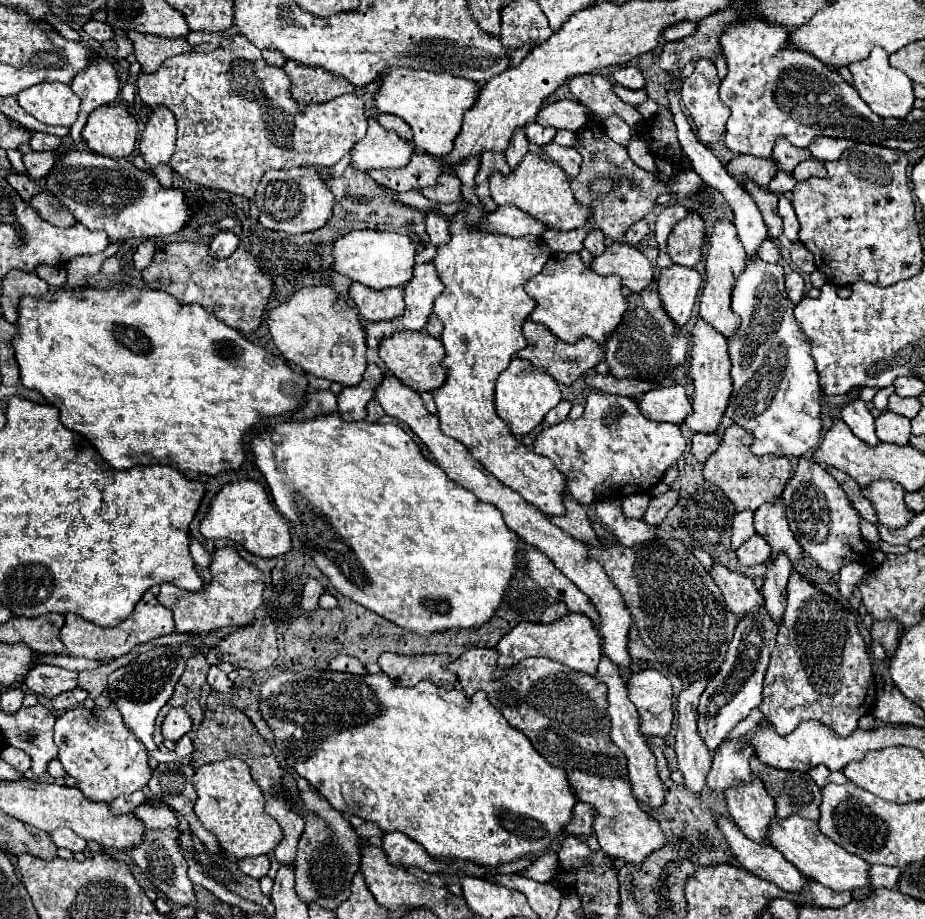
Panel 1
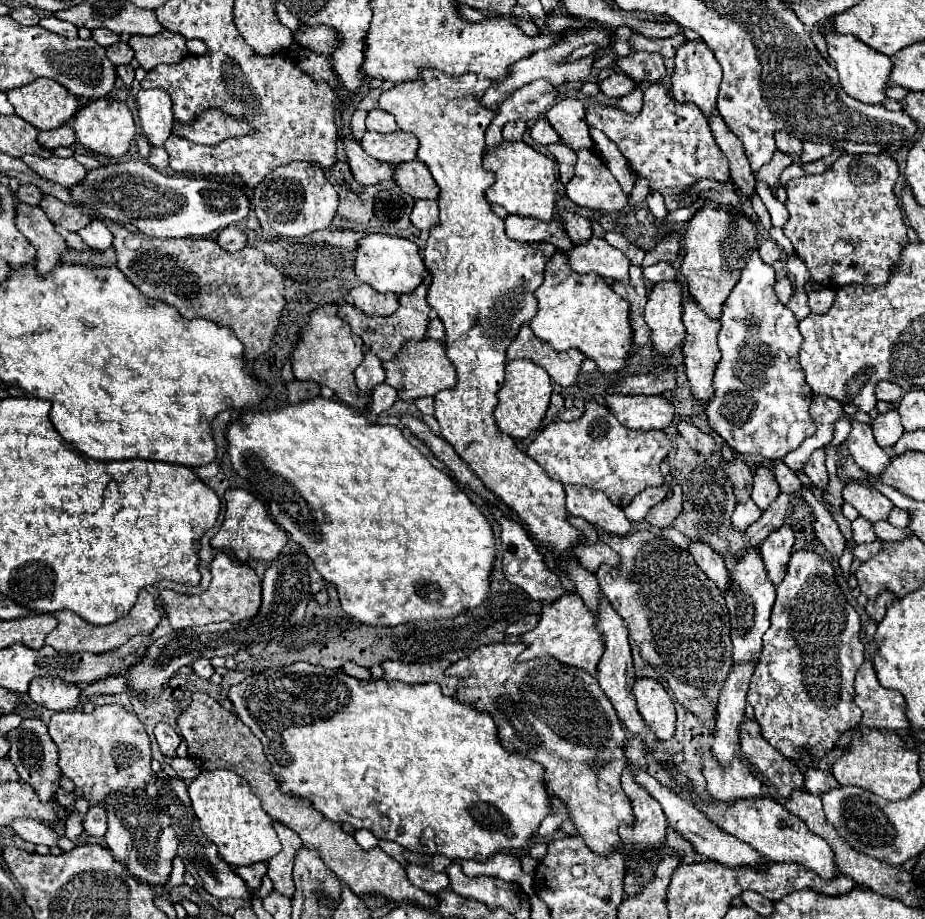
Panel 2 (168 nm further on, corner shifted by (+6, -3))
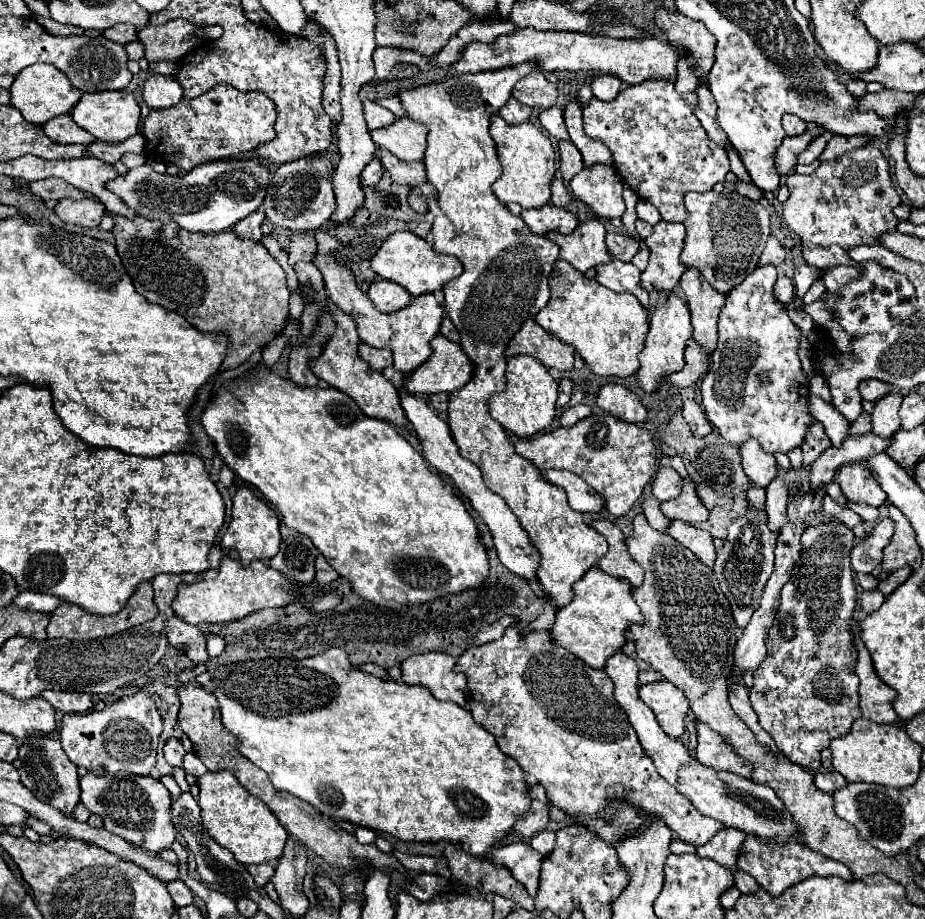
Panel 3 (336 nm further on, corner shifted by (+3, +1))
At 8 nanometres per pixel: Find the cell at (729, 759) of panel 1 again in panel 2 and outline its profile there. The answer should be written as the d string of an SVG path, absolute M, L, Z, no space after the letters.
M742 662L732 666L730 676L726 678L718 698L718 716L716 716L716 732L712 738L712 752L722 764L732 762L736 750L740 748L738 726L742 724L746 692L754 666L756 662Z

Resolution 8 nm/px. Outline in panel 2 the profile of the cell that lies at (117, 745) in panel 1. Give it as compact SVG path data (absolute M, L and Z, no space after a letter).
M108 704L108 706L96 706L92 714L86 712L58 712L50 718L48 722L48 732L52 740L56 742L60 750L60 770L64 776L68 776L84 794L88 804L98 804L102 802L110 792L116 792L120 788L146 788L146 782L152 776L152 748L150 748L150 738L146 734L144 724L140 718L126 710L122 704Z

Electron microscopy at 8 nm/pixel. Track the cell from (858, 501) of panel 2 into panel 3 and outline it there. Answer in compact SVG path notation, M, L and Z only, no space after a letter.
M845 464L837 472L837 482L847 496L849 502L863 502L875 508L881 508L887 500L885 492L877 484L875 476L867 466L861 464Z

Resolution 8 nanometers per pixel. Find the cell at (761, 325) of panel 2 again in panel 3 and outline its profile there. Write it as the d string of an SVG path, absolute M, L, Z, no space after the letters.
M757 266L741 284L737 284L719 314L719 344L711 354L711 368L701 382L703 408L719 434L733 446L745 444L745 440L755 438L761 448L769 454L797 448L803 444L807 430L817 422L809 414L809 380L803 374L799 360L801 330L787 316L785 304L777 302L773 296L773 286L777 280L775 266Z

